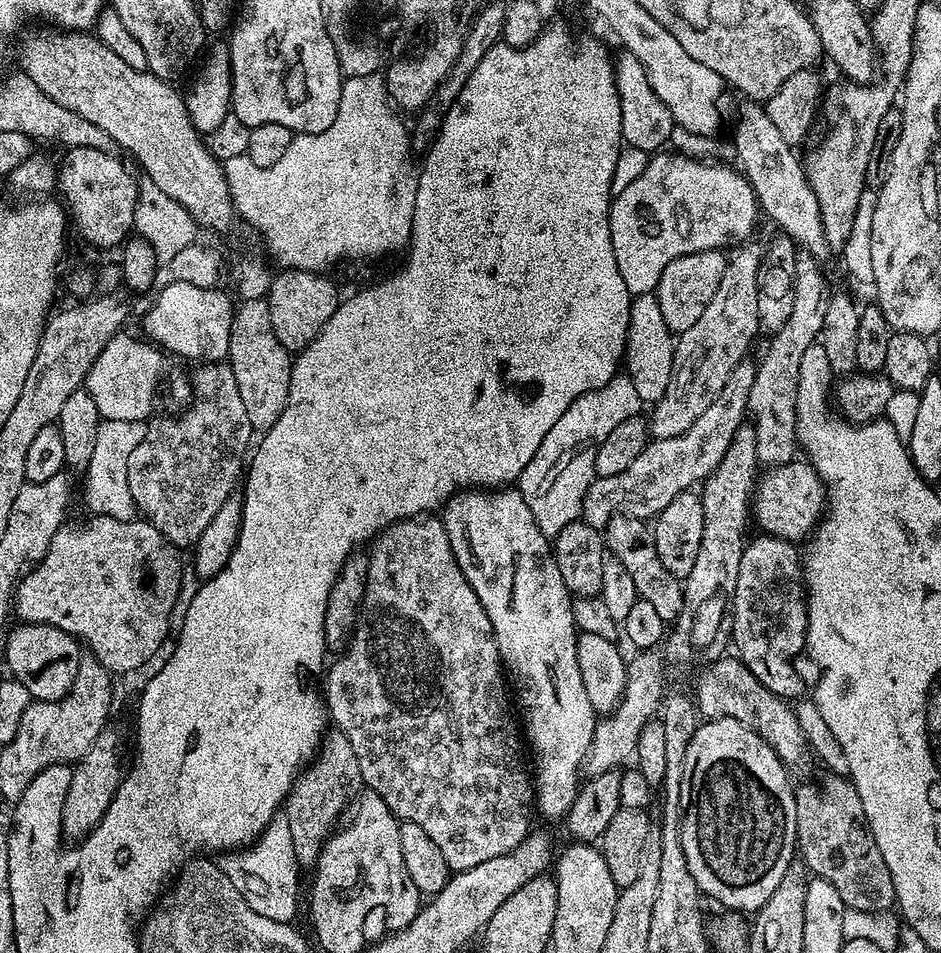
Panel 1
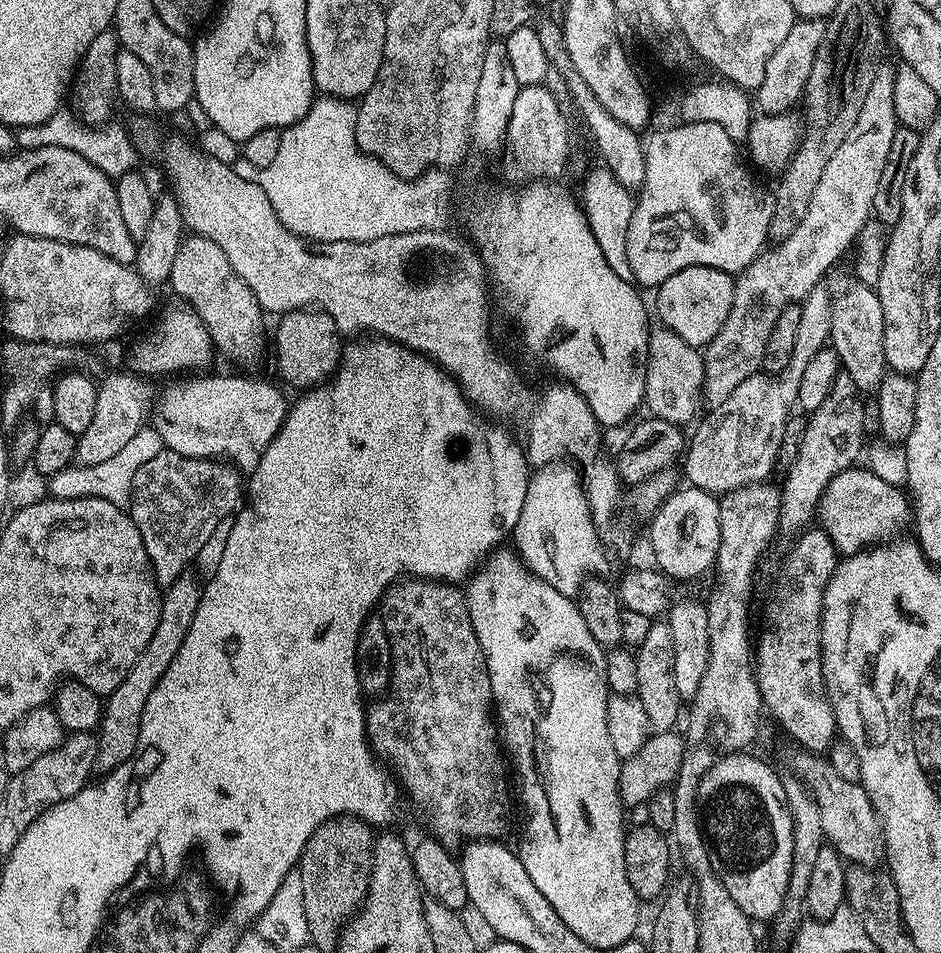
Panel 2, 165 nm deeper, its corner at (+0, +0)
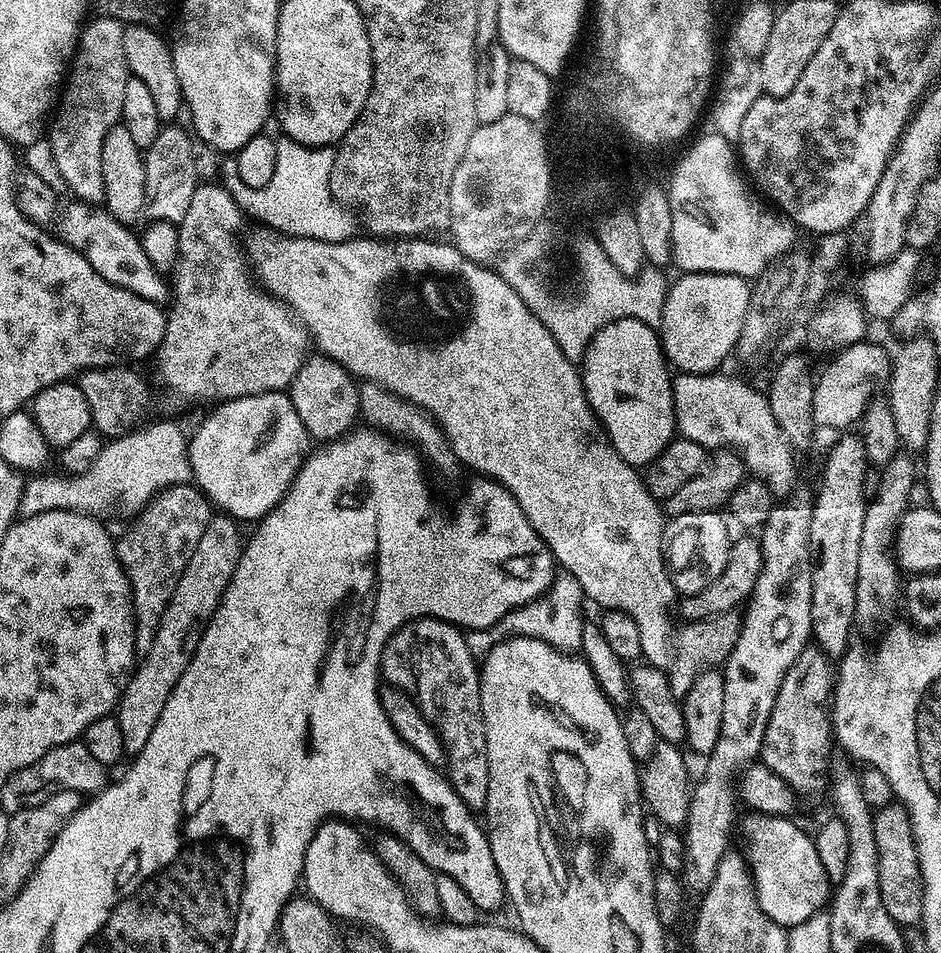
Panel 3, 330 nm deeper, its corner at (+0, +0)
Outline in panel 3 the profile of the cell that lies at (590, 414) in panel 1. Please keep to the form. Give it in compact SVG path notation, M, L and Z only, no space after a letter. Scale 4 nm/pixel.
M567 574L557 575L541 599L531 600L529 604L515 608L510 614L498 620L494 626L469 631L466 636L468 648L473 656L480 658L487 654L499 640L507 640L510 636L533 636L544 640L547 644L553 644L562 652L575 653L584 642L586 623L584 604L586 605L586 597L576 579Z

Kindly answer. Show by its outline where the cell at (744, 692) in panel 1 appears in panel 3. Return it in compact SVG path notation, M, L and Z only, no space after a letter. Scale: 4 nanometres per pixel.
M891 802L879 809L873 815L872 821L874 822L874 842L878 846L878 878L882 906L886 906L890 918L894 918L896 924L919 925L924 901L924 883L920 877L918 852L912 837L912 823L908 812L903 804Z

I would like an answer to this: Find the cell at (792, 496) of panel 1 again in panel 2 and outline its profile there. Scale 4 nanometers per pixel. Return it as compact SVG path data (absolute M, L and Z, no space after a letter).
M864 466L847 468L834 477L826 486L818 509L819 527L824 529L841 557L855 556L865 548L897 539L912 519L912 505L905 489L882 482L878 474Z

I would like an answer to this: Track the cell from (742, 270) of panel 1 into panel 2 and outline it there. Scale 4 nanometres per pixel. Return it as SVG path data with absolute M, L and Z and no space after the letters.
M891 67L875 69L870 90L866 90L866 98L862 98L862 110L858 110L858 118L854 121L850 134L846 134L842 146L838 146L838 150L834 150L834 155L830 157L830 163L826 165L822 179L818 181L818 187L814 190L810 210L806 210L806 218L798 222L796 229L785 240L772 246L776 248L769 247L761 251L756 260L750 262L743 272L735 277L734 302L730 306L730 314L722 330L718 330L716 337L702 352L704 361L702 400L705 405L713 406L725 401L746 378L763 369L766 342L770 342L770 334L782 310L799 305L807 299L812 290L821 283L820 279L839 262L840 255L855 245L856 235L872 216L874 194L878 194L878 182L882 182L882 170L886 168L886 158L890 156L890 145L894 142L894 134L898 127L894 110L895 77L895 71Z

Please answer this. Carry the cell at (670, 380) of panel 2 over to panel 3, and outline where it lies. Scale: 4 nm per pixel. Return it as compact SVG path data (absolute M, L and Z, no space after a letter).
M719 371L682 372L673 379L677 433L683 439L698 442L706 450L720 450L725 446L735 450L745 469L764 483L773 497L787 497L796 480L794 449L782 434L767 395L736 376L720 375Z

